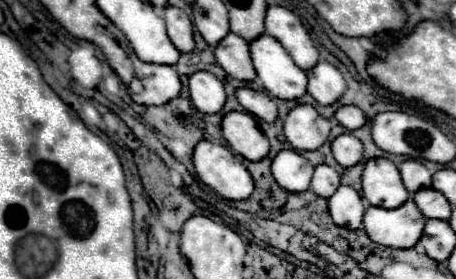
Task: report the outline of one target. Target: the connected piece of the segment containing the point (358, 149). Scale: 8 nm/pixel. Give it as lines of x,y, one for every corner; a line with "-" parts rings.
349,131
339,135
333,143
331,143
331,151
333,151
333,157
339,165
343,167
351,167
351,165
357,165
363,157
363,145
361,141
351,135

